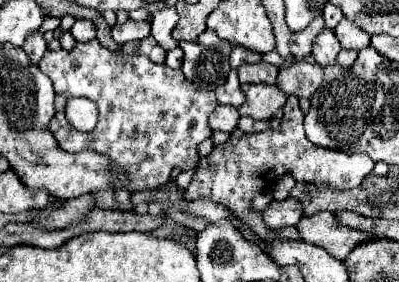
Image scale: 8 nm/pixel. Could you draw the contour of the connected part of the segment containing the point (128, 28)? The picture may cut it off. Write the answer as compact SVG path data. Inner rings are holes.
M127 20L125 24L111 28L111 36L119 46L125 42L131 42L131 40L143 40L149 36L149 32L151 32L151 24L147 20L145 22Z

